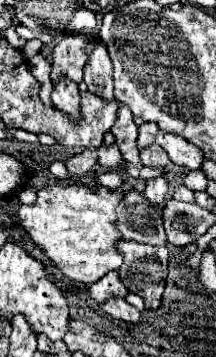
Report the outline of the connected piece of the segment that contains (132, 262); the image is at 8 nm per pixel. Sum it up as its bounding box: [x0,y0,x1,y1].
[116,239,168,309]

